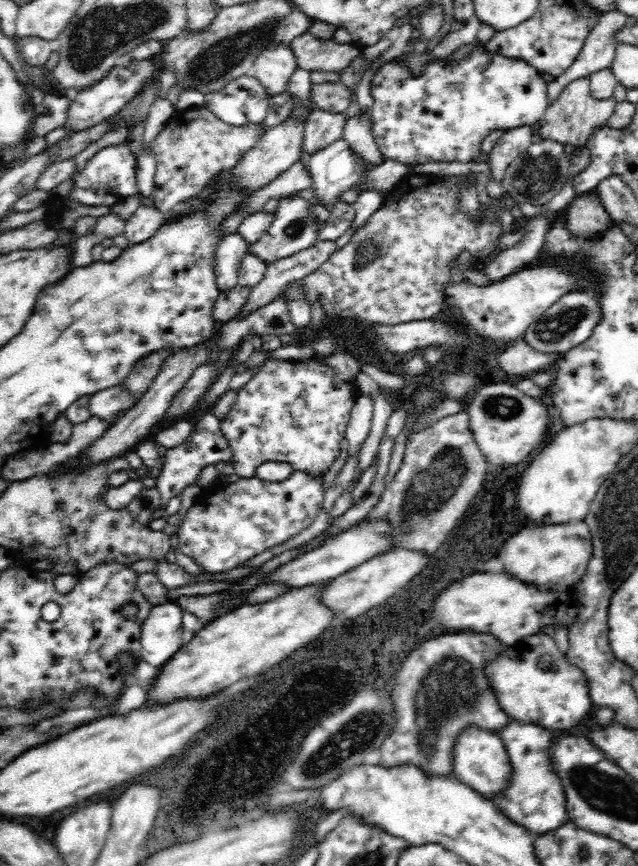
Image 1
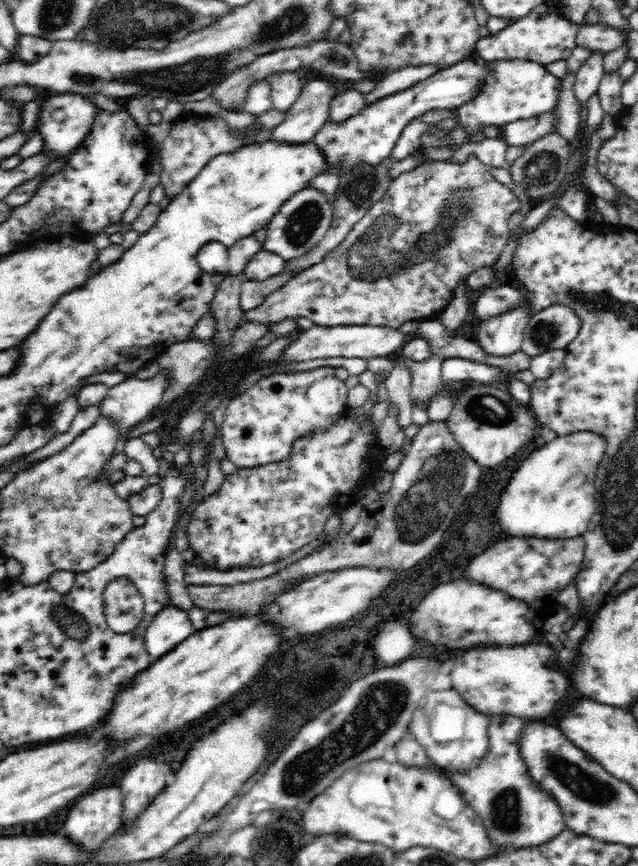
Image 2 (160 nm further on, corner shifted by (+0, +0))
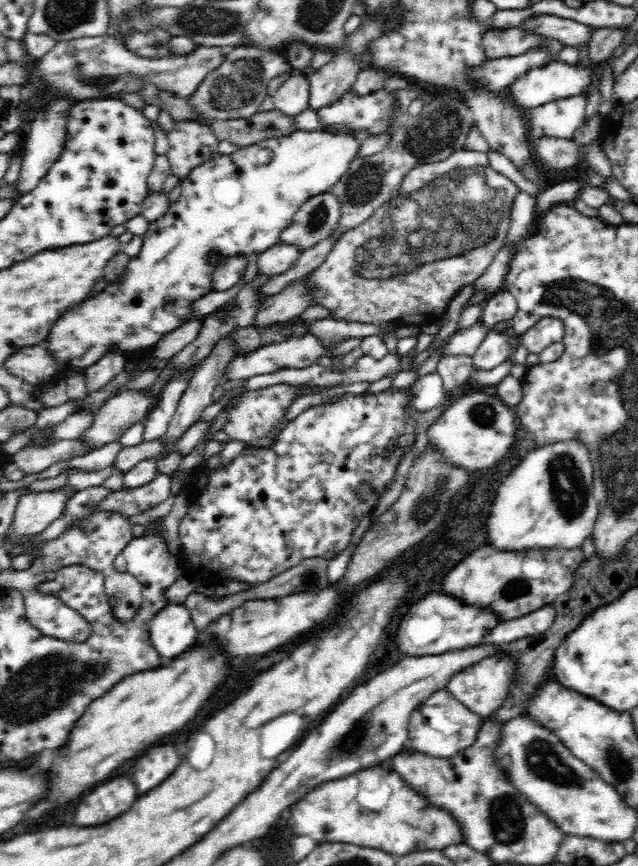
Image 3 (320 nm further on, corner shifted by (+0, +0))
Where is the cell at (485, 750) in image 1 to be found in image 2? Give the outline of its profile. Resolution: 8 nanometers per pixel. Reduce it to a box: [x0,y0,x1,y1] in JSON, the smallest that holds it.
[407,689,491,770]

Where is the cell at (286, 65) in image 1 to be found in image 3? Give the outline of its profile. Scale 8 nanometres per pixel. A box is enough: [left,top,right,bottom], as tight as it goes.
[274,72,310,117]

